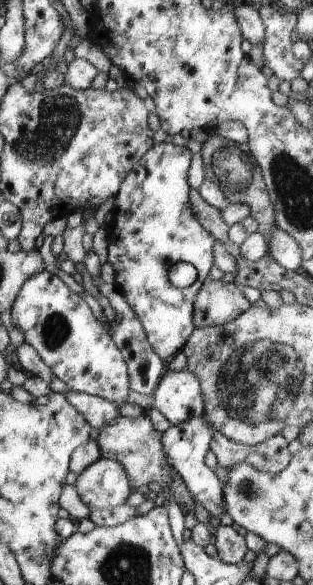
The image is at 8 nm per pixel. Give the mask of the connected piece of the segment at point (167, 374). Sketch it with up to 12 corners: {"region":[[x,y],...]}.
{"region":[[165,371],[152,396],[171,426],[204,416],[199,378]]}

